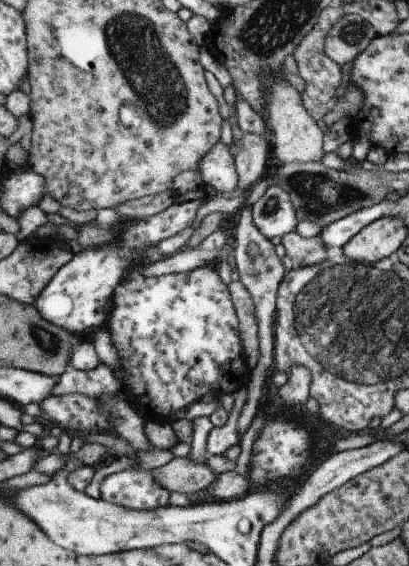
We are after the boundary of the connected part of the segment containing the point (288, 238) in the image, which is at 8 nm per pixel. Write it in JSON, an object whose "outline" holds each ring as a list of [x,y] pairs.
{"outline":[[[295,228],[281,236],[281,244],[285,255],[298,267],[315,265],[326,258],[326,249],[322,246],[319,236],[305,239],[295,231]]]}

